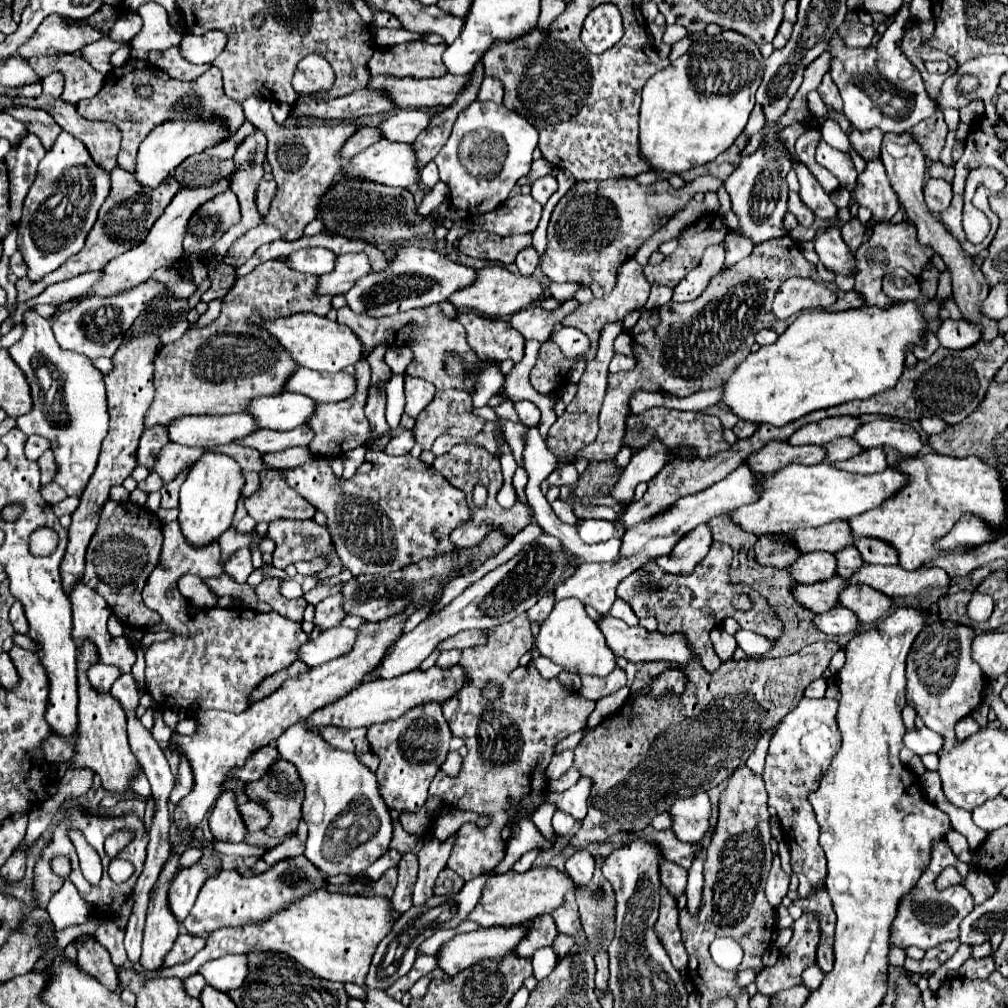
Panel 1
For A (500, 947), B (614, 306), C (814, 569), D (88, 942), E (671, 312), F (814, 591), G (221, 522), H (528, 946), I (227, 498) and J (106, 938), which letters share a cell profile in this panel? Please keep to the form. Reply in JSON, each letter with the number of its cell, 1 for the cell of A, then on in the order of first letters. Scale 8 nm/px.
{"A":1,"B":2,"C":3,"D":4,"E":5,"F":6,"G":7,"H":8,"I":7,"J":9}

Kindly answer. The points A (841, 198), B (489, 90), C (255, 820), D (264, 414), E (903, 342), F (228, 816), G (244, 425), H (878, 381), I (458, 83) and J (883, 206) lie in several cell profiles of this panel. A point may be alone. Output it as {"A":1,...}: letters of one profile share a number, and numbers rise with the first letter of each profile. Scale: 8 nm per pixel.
{"A":1,"B":2,"C":3,"D":4,"E":5,"F":6,"G":7,"H":5,"I":8,"J":9}

